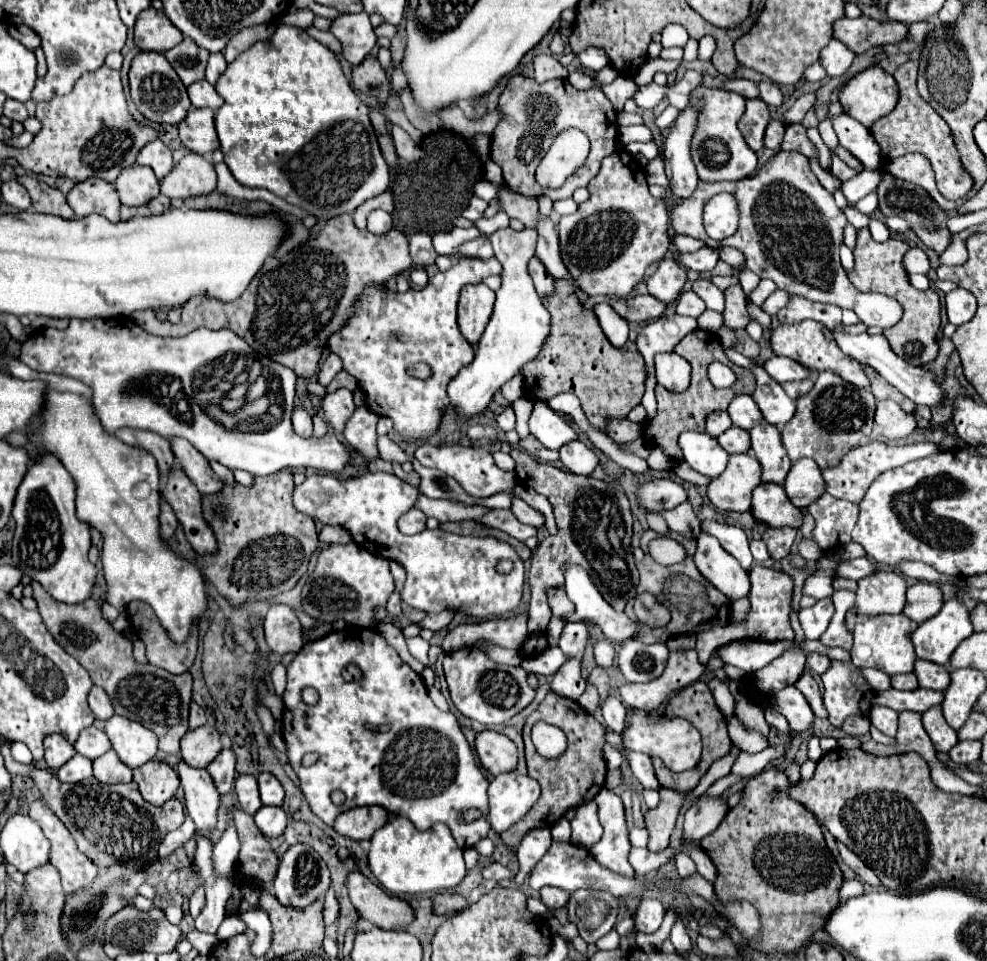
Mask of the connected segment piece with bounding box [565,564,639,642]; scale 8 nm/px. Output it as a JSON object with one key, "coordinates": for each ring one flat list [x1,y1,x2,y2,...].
{"coordinates":[[565,566,565,592,569,600,575,604,575,618,577,620,591,620,595,622,603,634,611,642,625,642,637,636,639,628,627,616,617,614,599,594,591,578,581,566]]}

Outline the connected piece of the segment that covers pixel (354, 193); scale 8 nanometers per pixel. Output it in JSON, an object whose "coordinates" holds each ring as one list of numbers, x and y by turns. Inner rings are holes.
{"coordinates":[[279,24,267,42,255,42,227,66,215,90,225,98,225,104,215,112,215,128,225,164,239,184,265,188,317,220,353,212,365,200,387,190,387,162,379,142,377,138,361,138,359,132,361,126,369,124,369,106,359,100,361,96,345,78,337,56,305,30],[287,182,293,192,287,192]]}

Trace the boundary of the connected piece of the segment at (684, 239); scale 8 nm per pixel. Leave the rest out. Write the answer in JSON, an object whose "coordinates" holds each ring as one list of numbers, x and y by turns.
{"coordinates":[[675,234,675,246,677,246,677,250,679,252,695,252,695,250,699,250,699,248,703,248,705,244,703,242,699,242,697,238,691,238,691,236,679,236,679,234]]}

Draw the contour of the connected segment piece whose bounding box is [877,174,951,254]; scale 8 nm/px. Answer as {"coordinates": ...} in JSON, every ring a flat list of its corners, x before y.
{"coordinates":[[885,174,881,184,879,184,879,188,877,188,877,194,879,194,879,210,885,216,897,214,899,218,907,220,911,230,921,238,921,242,925,246,929,246,931,250,941,254,951,244,951,232,947,230,947,218,951,214,945,212,945,210,939,210,937,202,933,198,929,198,927,190,923,190,921,186,915,186,911,182,899,180,899,178,891,176,891,174]]}

